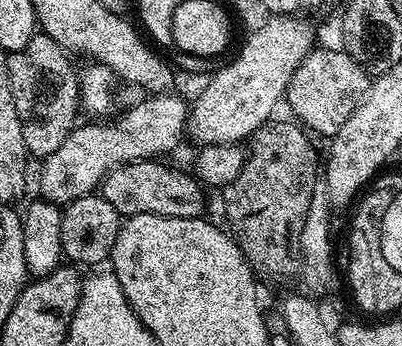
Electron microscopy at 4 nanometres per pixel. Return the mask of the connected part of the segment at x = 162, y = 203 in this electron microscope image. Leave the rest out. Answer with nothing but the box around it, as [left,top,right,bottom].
[99,159,205,218]

